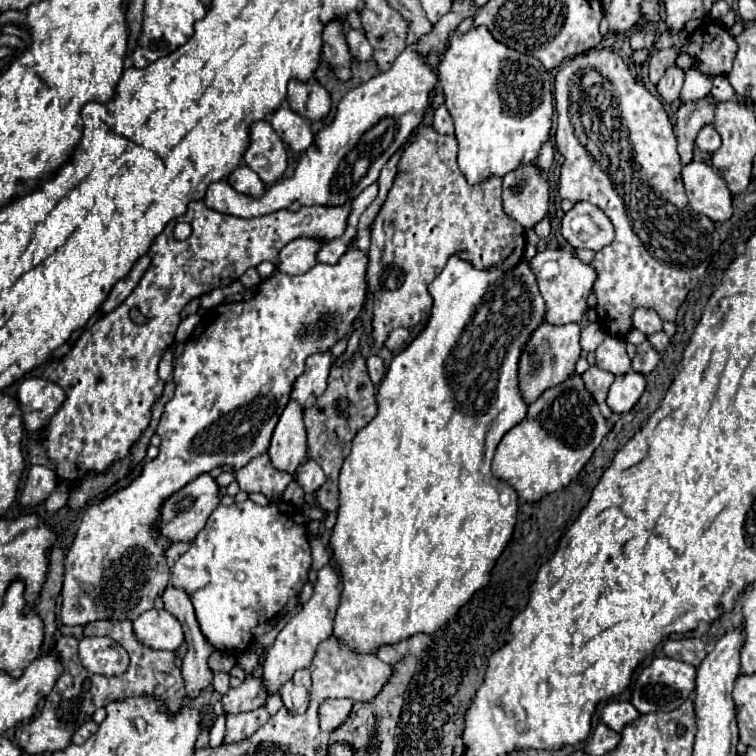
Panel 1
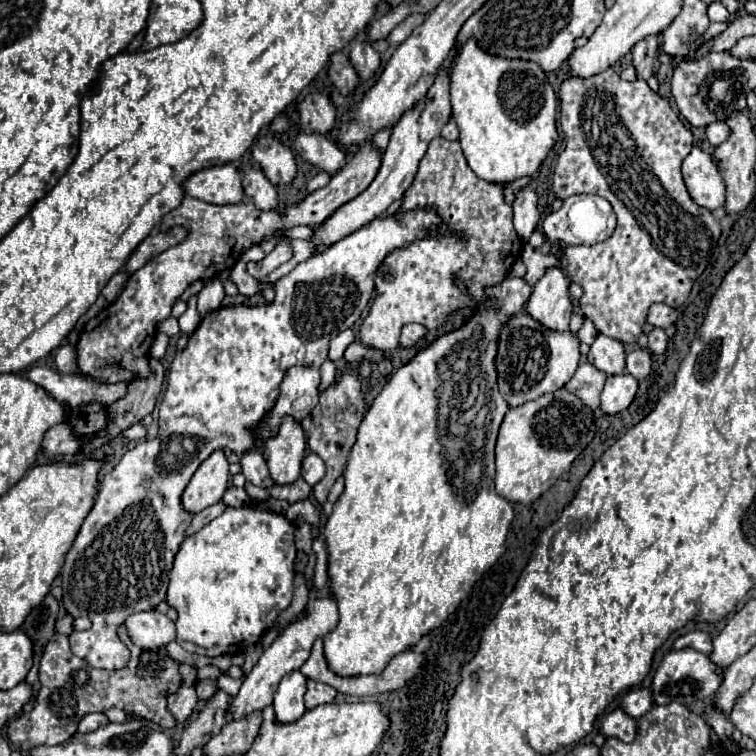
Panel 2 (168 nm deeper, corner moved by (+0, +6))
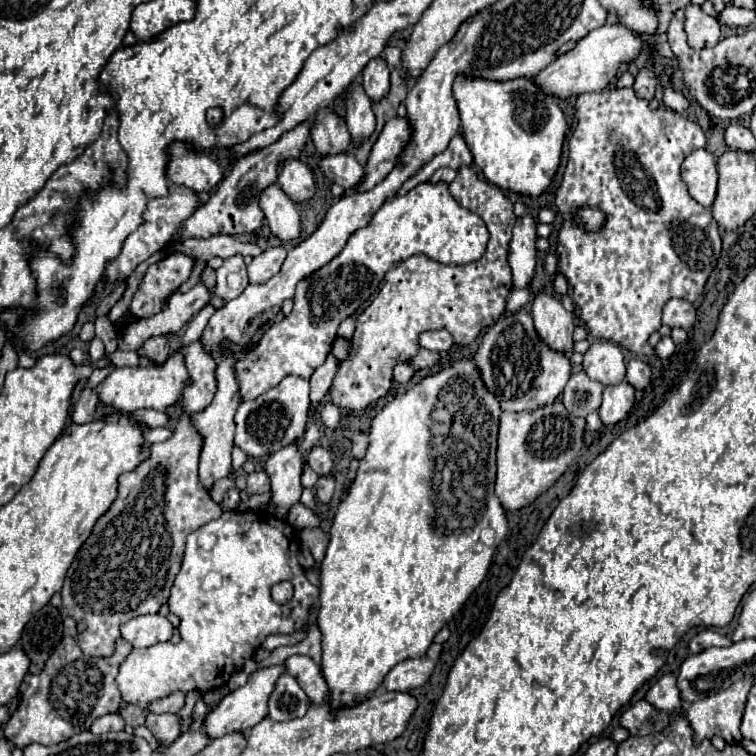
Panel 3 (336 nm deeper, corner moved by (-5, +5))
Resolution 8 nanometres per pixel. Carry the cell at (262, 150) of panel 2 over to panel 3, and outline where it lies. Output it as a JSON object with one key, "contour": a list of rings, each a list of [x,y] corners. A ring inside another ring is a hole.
{"contour":[[[286,160],[280,166],[278,172],[278,184],[280,188],[294,200],[294,202],[306,202],[314,196],[314,180],[310,168],[300,160]]]}

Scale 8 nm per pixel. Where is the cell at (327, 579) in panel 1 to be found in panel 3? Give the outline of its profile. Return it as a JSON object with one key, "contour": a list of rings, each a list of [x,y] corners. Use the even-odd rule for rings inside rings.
{"contour":[[[276,664],[276,666],[268,666],[268,668],[260,668],[258,672],[254,672],[248,682],[230,692],[220,704],[218,708],[206,716],[206,722],[204,722],[204,732],[210,736],[210,738],[218,738],[218,736],[224,736],[228,732],[246,732],[250,730],[252,726],[256,726],[262,718],[268,716],[268,698],[270,694],[274,692],[274,686],[276,686],[276,680],[286,674],[286,666],[284,664]]]}

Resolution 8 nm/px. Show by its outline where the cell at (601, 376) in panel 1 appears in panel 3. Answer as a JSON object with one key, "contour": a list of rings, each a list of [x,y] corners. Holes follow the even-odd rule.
{"contour":[[[576,372],[562,392],[562,402],[574,416],[588,416],[600,408],[602,392],[604,386],[598,380],[588,378],[586,372]]]}

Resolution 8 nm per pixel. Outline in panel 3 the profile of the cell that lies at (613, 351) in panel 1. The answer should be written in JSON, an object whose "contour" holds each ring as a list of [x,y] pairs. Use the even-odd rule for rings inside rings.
{"contour":[[[596,340],[584,354],[584,372],[592,378],[608,384],[618,384],[626,378],[626,360],[618,344],[608,340]]]}

